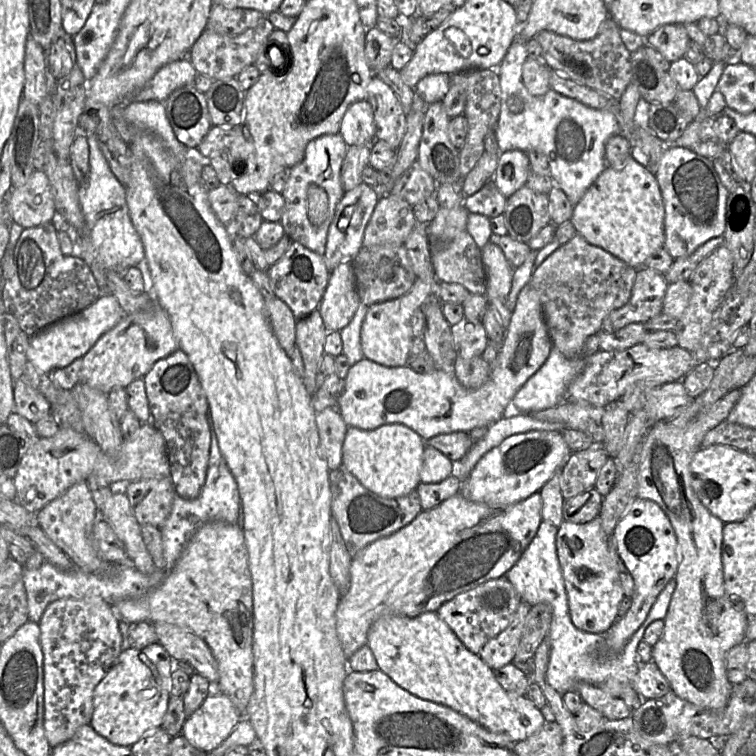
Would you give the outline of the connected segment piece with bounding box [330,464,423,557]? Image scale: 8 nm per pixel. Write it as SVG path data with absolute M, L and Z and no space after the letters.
M342 464L330 471L331 513L336 518L345 546L356 556L373 541L402 529L423 510L417 489L397 498L384 498L365 488Z

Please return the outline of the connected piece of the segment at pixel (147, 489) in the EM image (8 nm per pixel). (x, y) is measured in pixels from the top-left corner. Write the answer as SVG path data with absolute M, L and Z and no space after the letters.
M170 477L145 479L122 486L133 515L140 525L160 528L168 518L176 495Z

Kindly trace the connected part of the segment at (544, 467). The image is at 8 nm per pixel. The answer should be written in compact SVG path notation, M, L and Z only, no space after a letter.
M560 431L514 434L487 452L462 481L461 495L473 502L511 505L538 492L562 468L571 452Z

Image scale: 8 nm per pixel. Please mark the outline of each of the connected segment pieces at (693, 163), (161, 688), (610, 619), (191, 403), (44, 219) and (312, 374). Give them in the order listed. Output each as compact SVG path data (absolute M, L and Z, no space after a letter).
M668 148L655 177L665 208L664 247L675 260L693 254L704 243L724 235L729 191L722 184L712 160L688 148Z
M158 642L142 649L127 648L122 650L114 664L93 690L93 714L90 725L109 742L119 746L130 747L144 733L161 726L167 710L171 689L171 671L173 658Z
M598 516L585 524L576 524L564 520L558 527L556 536L557 556L564 577L569 614L574 626L584 632L605 634L619 618L618 608L624 598L624 592L615 569L615 561L609 555L609 538L603 531Z
M180 349L155 362L143 380L151 423L161 423L185 413L208 415L208 403L201 383L188 357Z
M43 170L33 172L23 186L12 188L6 197L11 221L24 229L51 223L56 216L50 181Z
M318 308L307 316L297 319L295 327L295 344L304 363L302 382L307 392L311 394L315 387L318 367L325 354L327 330Z

